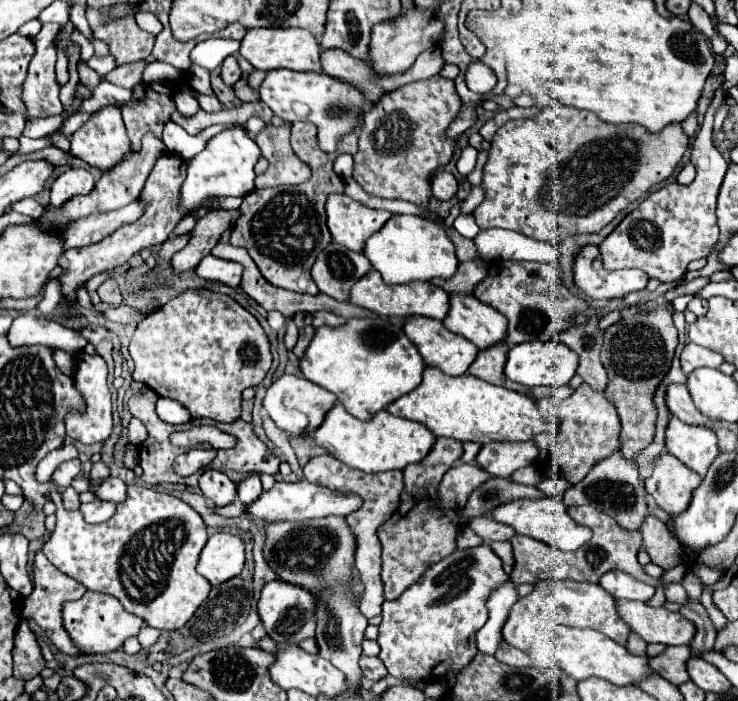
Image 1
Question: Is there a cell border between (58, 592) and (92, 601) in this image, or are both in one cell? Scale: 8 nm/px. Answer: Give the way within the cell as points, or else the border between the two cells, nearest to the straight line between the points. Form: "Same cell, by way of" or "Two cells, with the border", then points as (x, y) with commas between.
Two cells, with the border (81, 654), (63, 628), (61, 608), (65, 602), (82, 598), (86, 590)

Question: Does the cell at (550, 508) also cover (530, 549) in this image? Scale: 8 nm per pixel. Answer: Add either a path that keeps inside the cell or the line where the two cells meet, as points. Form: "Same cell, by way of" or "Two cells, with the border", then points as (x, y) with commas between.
Two cells, with the border (516, 534), (541, 540), (541, 542), (546, 542), (553, 546), (553, 548), (557, 548), (557, 550), (573, 552)

